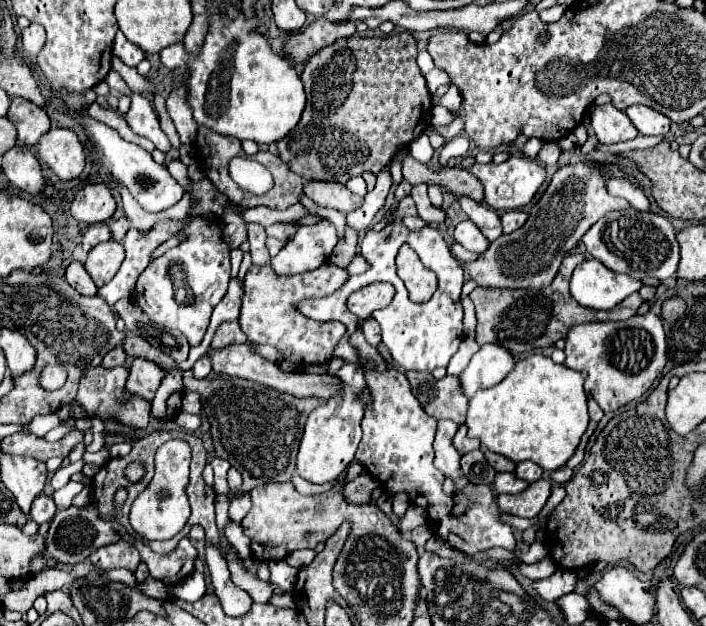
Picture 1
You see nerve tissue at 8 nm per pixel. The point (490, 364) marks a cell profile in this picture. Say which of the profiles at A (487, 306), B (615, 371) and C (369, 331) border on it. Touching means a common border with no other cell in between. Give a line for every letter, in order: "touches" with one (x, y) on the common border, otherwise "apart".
A: touches (501, 345)
B: apart
C: apart

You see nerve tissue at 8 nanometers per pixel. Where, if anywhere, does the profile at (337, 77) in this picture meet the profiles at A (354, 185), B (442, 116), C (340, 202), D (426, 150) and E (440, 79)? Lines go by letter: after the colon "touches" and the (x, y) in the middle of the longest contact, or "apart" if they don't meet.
A: touches (352, 177)
B: touches (431, 115)
C: touches (326, 180)
D: touches (417, 137)
E: touches (426, 84)

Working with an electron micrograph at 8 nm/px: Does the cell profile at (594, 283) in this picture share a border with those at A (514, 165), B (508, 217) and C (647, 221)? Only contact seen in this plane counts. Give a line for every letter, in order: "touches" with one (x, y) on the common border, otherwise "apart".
A: apart
B: apart
C: touches (615, 271)

